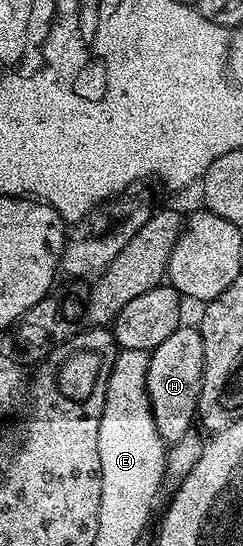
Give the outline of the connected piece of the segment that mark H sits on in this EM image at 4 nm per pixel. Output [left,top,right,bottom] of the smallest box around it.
[147,325,203,445]

